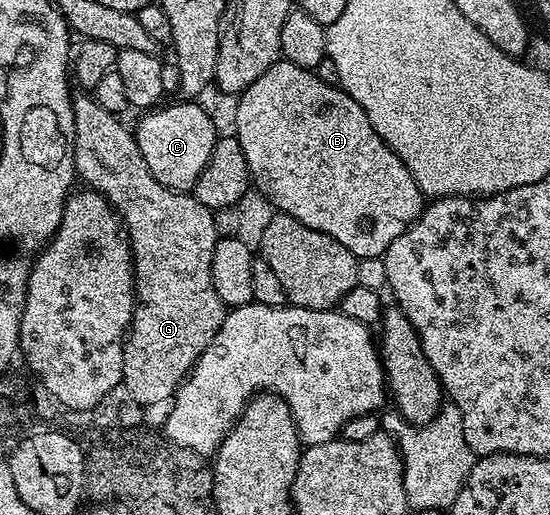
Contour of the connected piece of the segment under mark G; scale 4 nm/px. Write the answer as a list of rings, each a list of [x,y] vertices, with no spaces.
[[[79,93],[74,96],[76,176],[80,180],[84,179],[87,182],[84,184],[90,190],[103,194],[107,202],[118,211],[119,218],[123,220],[123,227],[127,230],[127,240],[131,243],[131,261],[135,265],[135,312],[131,318],[131,326],[128,327],[123,341],[122,384],[127,387],[129,393],[133,393],[137,401],[144,405],[150,405],[150,403],[159,403],[162,399],[170,400],[174,396],[179,389],[179,384],[187,378],[187,374],[190,373],[195,362],[201,357],[201,353],[205,353],[209,341],[213,341],[217,329],[221,329],[225,308],[221,297],[217,297],[217,289],[213,289],[213,277],[211,276],[213,273],[213,249],[220,236],[217,228],[215,228],[214,211],[210,211],[208,207],[201,205],[201,201],[197,201],[194,194],[169,189],[165,185],[161,185],[161,181],[157,181],[157,177],[153,177],[153,173],[149,173],[149,165],[145,165],[145,157],[141,157],[141,149],[137,149],[137,141],[132,128],[130,126],[126,127],[121,120],[122,118],[119,115],[109,113],[109,109],[101,109],[101,105],[97,105],[97,101],[90,94]]]

